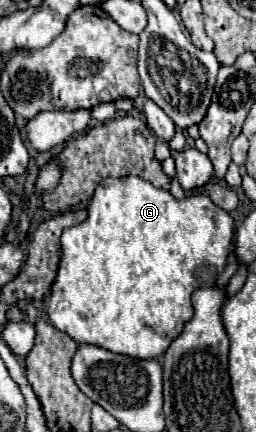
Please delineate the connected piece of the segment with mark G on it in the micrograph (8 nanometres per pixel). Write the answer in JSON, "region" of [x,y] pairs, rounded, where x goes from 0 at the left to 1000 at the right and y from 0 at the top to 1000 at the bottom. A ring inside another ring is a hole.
{"region":[[[496,407],[496,412],[410,412],[395,417],[395,426],[371,440],[371,454],[348,468],[340,481],[348,500],[332,514],[262,528],[238,546],[238,611],[230,611],[230,630],[223,630],[223,648],[207,657],[207,676],[191,685],[184,704],[184,727],[207,745],[215,759],[230,759],[238,769],[270,773],[293,792],[309,796],[379,796],[426,815],[457,815],[457,819],[488,819],[512,829],[543,829],[543,833],[590,833],[590,829],[621,829],[645,819],[645,810],[660,806],[660,796],[676,792],[676,778],[691,778],[691,769],[707,769],[715,750],[730,741],[746,741],[754,731],[754,708],[746,708],[746,681],[777,667],[824,667],[848,653],[848,639],[879,625],[887,616],[887,597],[895,597],[895,579],[902,579],[902,560],[910,560],[910,505],[895,491],[879,491],[871,481],[855,481],[848,472],[824,468],[824,458],[809,449],[762,449],[762,454],[730,454],[715,463],[691,463],[668,454],[668,444],[598,431],[574,417],[551,417],[535,407]]]}

